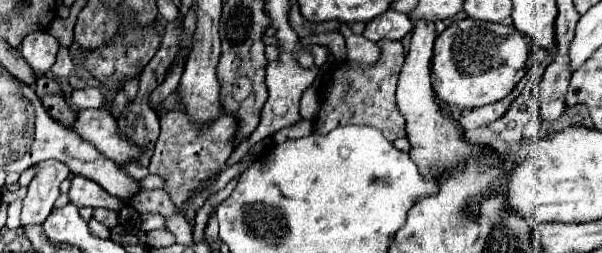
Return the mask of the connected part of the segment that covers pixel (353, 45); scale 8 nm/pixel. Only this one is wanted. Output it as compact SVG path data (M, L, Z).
M341 24L339 28L341 28L339 32L341 32L341 34L345 36L345 40L347 40L347 60L359 62L361 66L369 66L369 64L373 64L373 62L379 58L381 50L379 50L377 44L369 42L369 40L363 38L361 34L353 34L347 24Z

